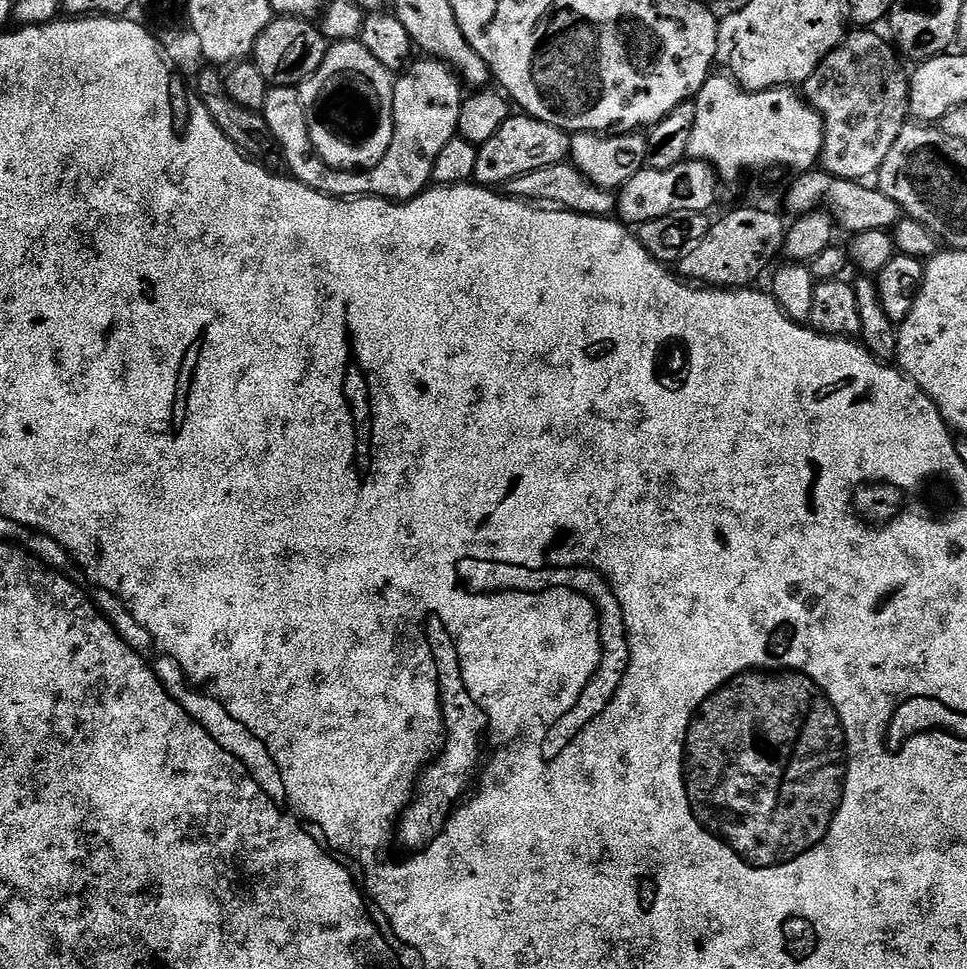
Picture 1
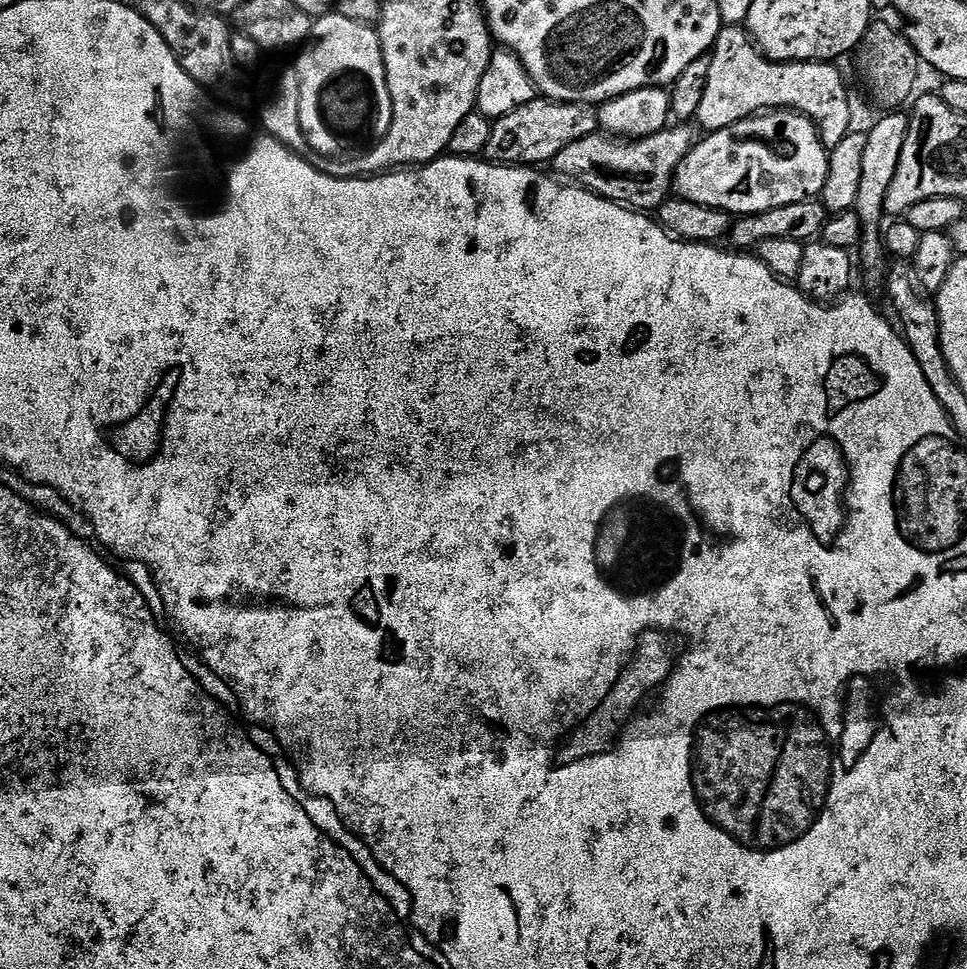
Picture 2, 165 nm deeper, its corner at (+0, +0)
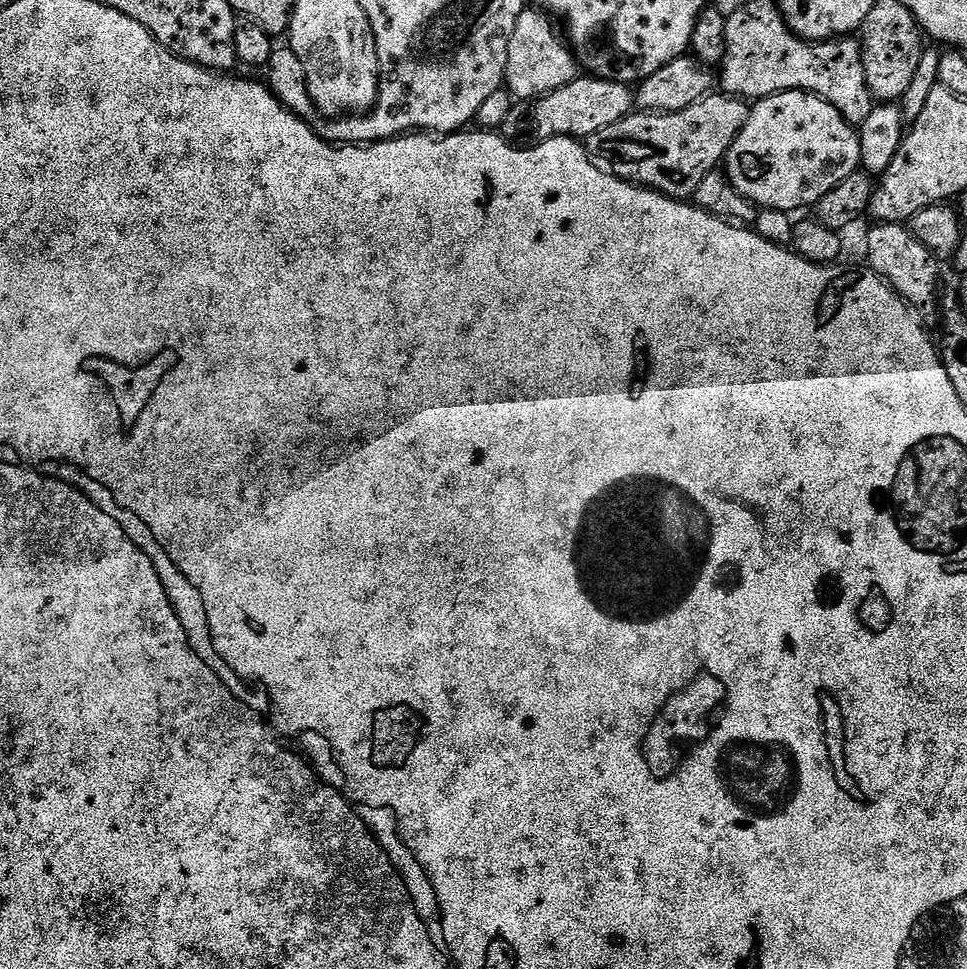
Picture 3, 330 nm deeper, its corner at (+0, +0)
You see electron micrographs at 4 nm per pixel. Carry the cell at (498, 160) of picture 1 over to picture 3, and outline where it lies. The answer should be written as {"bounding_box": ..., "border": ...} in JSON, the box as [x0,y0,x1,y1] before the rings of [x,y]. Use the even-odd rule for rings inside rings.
{"bounding_box":[502,74,634,142],"border":[[[584,74],[574,82],[549,92],[547,96],[539,97],[533,112],[532,107],[528,102],[513,103],[510,118],[502,129],[505,137],[516,138],[512,136],[520,136],[525,131],[524,136],[528,139],[525,141],[528,142],[552,140],[556,136],[587,138],[598,130],[606,130],[606,126],[614,126],[614,122],[629,115],[634,108],[634,92],[629,85],[617,80],[601,80],[599,76]],[[531,124],[533,129],[528,128]]]}

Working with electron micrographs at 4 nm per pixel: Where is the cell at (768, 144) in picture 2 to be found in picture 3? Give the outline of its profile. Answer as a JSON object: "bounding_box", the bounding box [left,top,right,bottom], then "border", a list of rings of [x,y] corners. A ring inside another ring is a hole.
{"bounding_box":[726,92,860,214],"border":[[[779,92],[765,100],[755,101],[751,105],[746,122],[728,147],[726,157],[726,175],[728,181],[757,209],[773,208],[789,214],[796,214],[799,208],[811,209],[842,178],[850,178],[860,168],[859,131],[830,102],[818,98],[812,92]]]}

